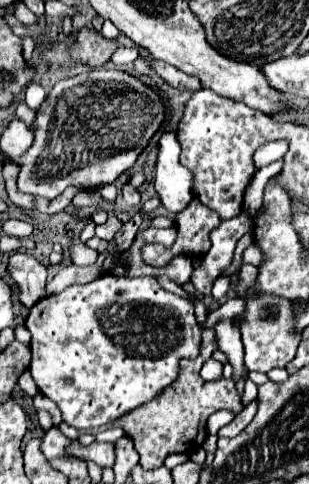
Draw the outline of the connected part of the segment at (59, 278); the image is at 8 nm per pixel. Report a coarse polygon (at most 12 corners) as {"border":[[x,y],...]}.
{"border":[[96,266],[62,268],[46,284],[48,296],[100,276]]}

